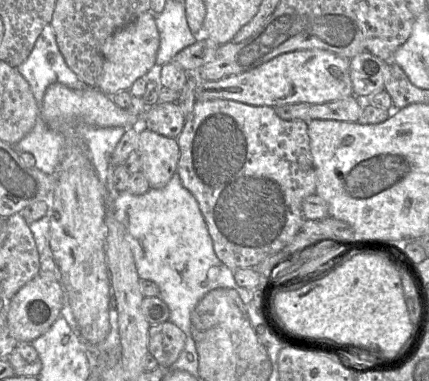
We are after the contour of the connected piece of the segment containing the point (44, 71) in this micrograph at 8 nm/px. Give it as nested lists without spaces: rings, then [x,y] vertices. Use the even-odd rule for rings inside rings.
[[[50,23],[43,28],[28,58],[16,67],[17,71],[28,82],[40,107],[40,114],[47,87],[50,84],[59,83],[58,76],[53,74],[55,71],[52,71],[52,66],[54,66],[52,53],[60,53],[60,51],[56,42],[55,31]]]

